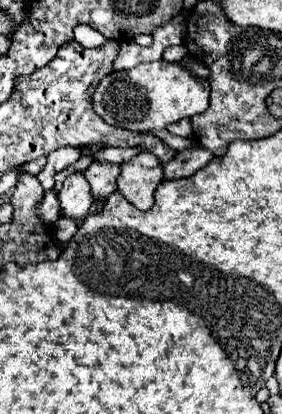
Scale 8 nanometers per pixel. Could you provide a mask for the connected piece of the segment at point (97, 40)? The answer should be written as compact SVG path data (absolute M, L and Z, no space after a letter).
M79 24L75 28L75 40L81 44L81 46L87 46L87 48L95 48L99 44L103 44L103 40L107 40L101 32L97 32L95 28L91 28L89 24Z

